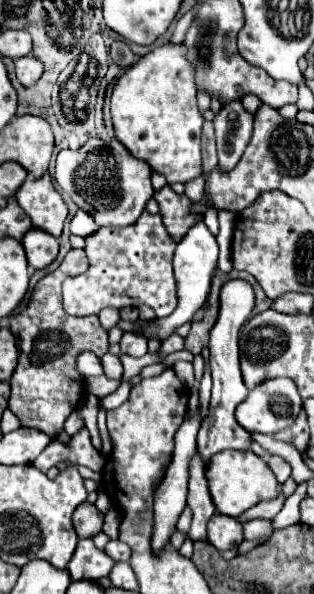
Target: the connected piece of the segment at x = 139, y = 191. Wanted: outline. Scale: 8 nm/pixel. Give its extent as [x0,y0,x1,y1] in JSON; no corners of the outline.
[55,138,153,228]

